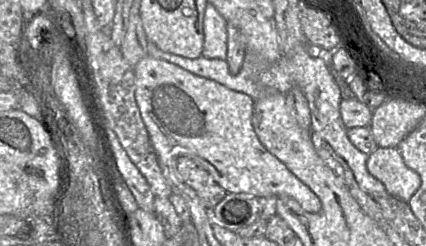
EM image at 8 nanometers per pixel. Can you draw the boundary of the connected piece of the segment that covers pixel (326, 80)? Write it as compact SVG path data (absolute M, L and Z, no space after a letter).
M148 42L147 45L148 56L173 63L197 76L218 82L228 89L245 93L253 100L266 96L266 94L286 94L294 89L301 91L309 105L312 131L327 142L335 153L348 164L361 190L372 197L386 196L388 193L384 185L367 170L368 155L357 149L348 138L348 129L343 124L340 115L340 103L343 100L343 95L330 65L321 57L311 56L308 53L308 46L295 50L291 53L284 53L278 61L270 66L261 63L253 53L246 51L241 70L237 75L233 75L228 63L223 59L202 56L190 59L163 52L152 42Z

